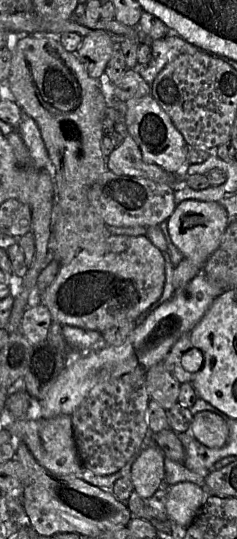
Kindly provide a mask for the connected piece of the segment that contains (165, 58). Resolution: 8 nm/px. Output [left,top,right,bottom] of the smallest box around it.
[137,35,201,86]

